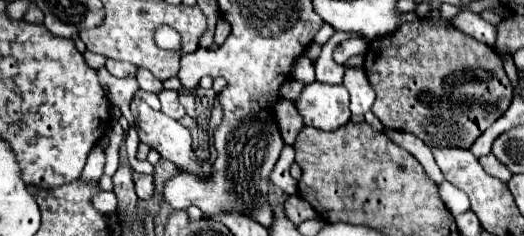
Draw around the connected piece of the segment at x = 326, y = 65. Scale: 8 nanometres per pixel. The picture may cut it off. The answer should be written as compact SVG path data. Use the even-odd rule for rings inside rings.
M335 31L332 39L322 47L322 53L320 57L316 59L316 81L320 83L332 83L332 85L340 85L342 83L342 77L344 77L344 67L334 63L332 59L332 51L334 47L351 37L360 37L359 33L355 32L344 32L344 31Z

